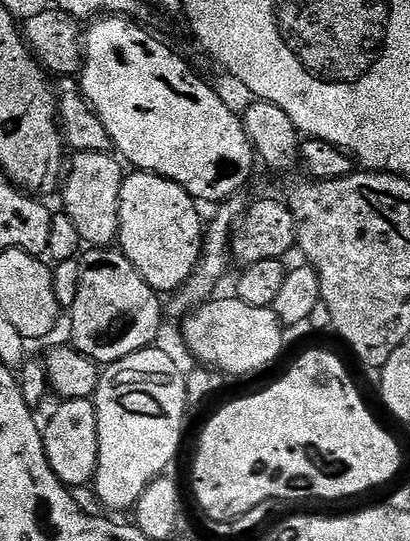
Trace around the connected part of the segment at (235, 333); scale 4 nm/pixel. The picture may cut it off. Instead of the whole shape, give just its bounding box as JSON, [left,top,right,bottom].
[181,296,284,378]

